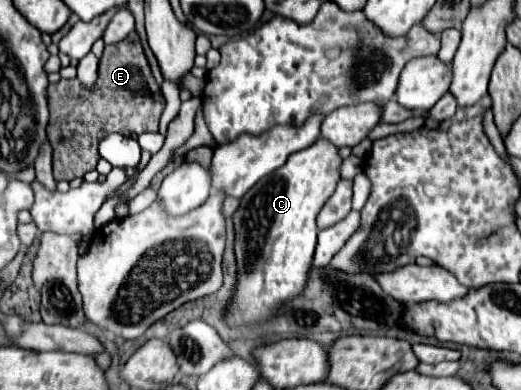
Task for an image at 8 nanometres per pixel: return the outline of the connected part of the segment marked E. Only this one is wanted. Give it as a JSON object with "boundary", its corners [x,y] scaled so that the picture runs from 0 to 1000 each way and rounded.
{"boundary":[[[255,79],[244,105],[232,105],[228,115],[202,121],[202,136],[190,156],[190,203],[179,228],[159,228],[148,203],[117,203],[106,218],[94,218],[90,228],[94,254],[94,351],[102,372],[102,449],[109,464],[125,459],[136,464],[144,454],[159,454],[167,438],[182,433],[182,372],[186,372],[186,341],[274,341],[274,336],[301,336],[305,331],[305,300],[317,279],[317,249],[298,213],[298,197],[290,187],[290,172],[282,162],[282,146],[271,121],[267,90]]]}

